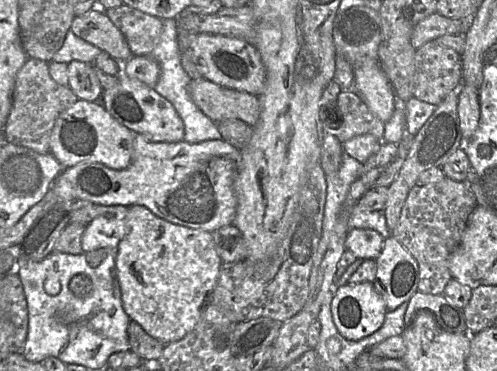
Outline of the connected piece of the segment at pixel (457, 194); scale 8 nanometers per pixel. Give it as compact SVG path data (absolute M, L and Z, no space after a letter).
M445 176L441 181L415 185L402 207L397 225L391 231L415 258L419 268L418 291L440 295L452 279L449 265L452 254L459 245L468 218L478 205L470 182L456 181Z

